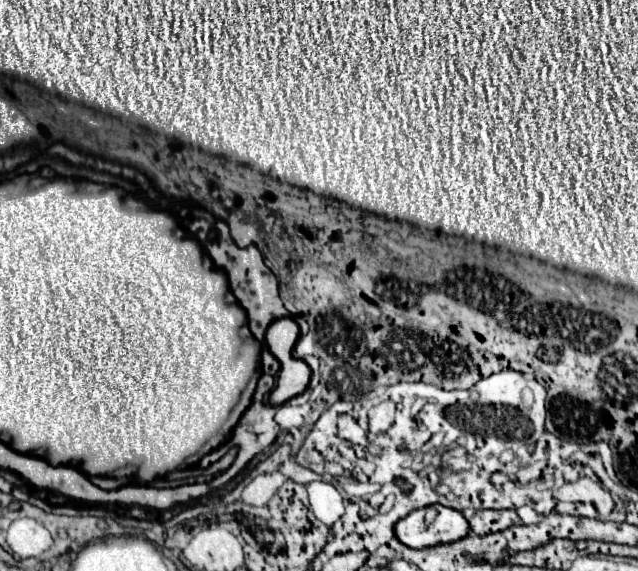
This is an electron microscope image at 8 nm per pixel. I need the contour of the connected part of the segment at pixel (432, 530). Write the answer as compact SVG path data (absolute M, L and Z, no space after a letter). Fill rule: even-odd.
M432 504L398 520L394 534L408 548L428 548L464 538L468 534L468 522L458 510Z

